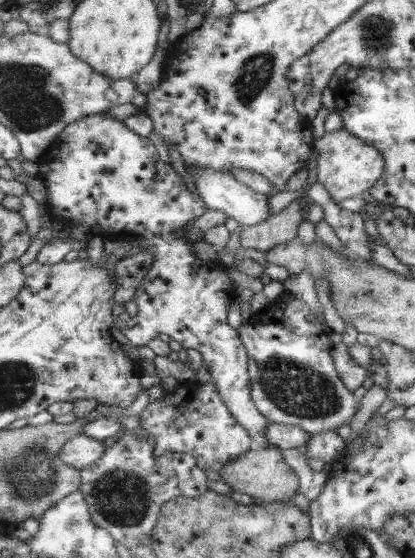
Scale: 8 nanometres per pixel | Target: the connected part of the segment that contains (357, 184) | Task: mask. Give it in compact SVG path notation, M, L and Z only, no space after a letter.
M345 126L317 138L314 147L320 153L317 160L318 182L329 190L331 197L337 202L360 197L363 192L369 192L379 183L388 166L381 149L366 144L361 137L345 129Z

